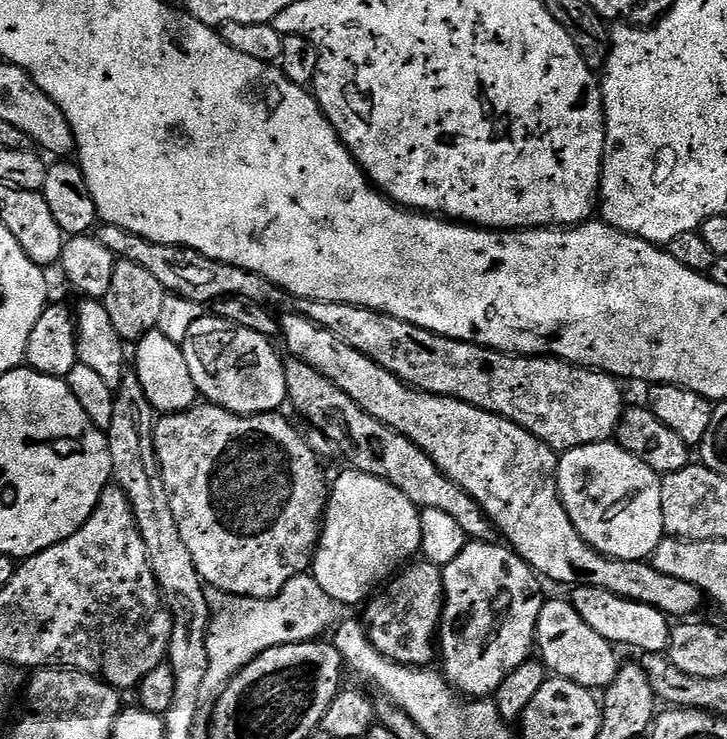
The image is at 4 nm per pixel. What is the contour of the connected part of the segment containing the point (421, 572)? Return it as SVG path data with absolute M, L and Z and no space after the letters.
M412 562L397 571L363 605L362 623L378 654L408 668L424 668L438 656L438 633L444 613L444 574L438 565Z

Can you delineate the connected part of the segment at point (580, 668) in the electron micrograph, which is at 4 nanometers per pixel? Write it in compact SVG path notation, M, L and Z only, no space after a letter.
M545 599L542 610L538 614L536 627L535 651L540 652L539 659L549 668L553 677L569 680L589 690L605 690L614 682L619 674L622 660L616 657L617 649L598 630L590 630L586 622L582 622L582 614L574 610L571 599Z

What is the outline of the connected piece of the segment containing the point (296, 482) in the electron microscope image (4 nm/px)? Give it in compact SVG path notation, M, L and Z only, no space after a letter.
M197 402L192 405L192 407L187 408L184 412L169 412L167 414L161 415L159 419L155 421L154 427L152 429L152 437L154 438L154 446L156 447L156 457L160 463L160 473L164 479L164 485L166 486L166 494L168 495L168 501L170 502L170 510L174 512L174 522L178 524L178 534L182 534L182 542L186 542L186 550L190 550L190 558L194 558L194 566L198 570L201 581L208 588L217 588L220 592L228 592L231 596L248 596L252 600L269 600L272 596L278 594L280 590L292 578L295 576L305 575L311 569L313 559L316 555L316 549L320 543L320 534L322 531L322 521L324 519L324 513L328 506L328 493L330 491L329 481L326 479L324 481L324 472L320 469L320 464L318 461L317 453L312 451L312 445L306 439L303 440L300 437L300 432L291 424L290 421L284 417L284 414L280 412L263 412L257 416L239 416L233 412L227 412L225 408L220 408L217 404L210 404L207 402Z

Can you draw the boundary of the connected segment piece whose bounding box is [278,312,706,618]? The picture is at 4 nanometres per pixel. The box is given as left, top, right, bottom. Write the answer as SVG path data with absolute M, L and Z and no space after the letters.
M293 312L283 313L278 320L278 336L279 339L284 339L284 348L291 359L306 362L314 370L330 378L330 382L334 382L334 386L338 386L342 394L350 394L350 398L354 398L354 402L358 402L358 406L362 406L366 414L378 418L378 422L402 433L406 438L410 438L410 442L414 442L414 446L426 450L434 466L438 466L442 474L446 474L455 484L462 486L462 490L466 490L466 494L470 494L470 498L474 498L474 502L482 506L482 510L496 527L497 533L501 537L505 536L503 539L531 566L537 576L545 581L553 580L556 584L568 584L567 586L572 588L590 586L598 590L610 590L610 594L618 598L654 606L665 612L669 618L695 617L692 615L706 604L706 597L698 590L698 586L690 586L690 582L682 582L682 578L670 578L670 574L662 574L662 570L658 570L650 562L615 560L585 544L574 522L570 522L570 514L566 514L564 503L560 500L560 491L556 485L558 453L546 446L546 442L534 438L534 434L522 430L522 426L461 400L409 388L397 376L390 374L390 370L366 358L366 354L358 354L354 346L346 346L346 342L334 338L330 330L322 330L305 316L298 316Z

